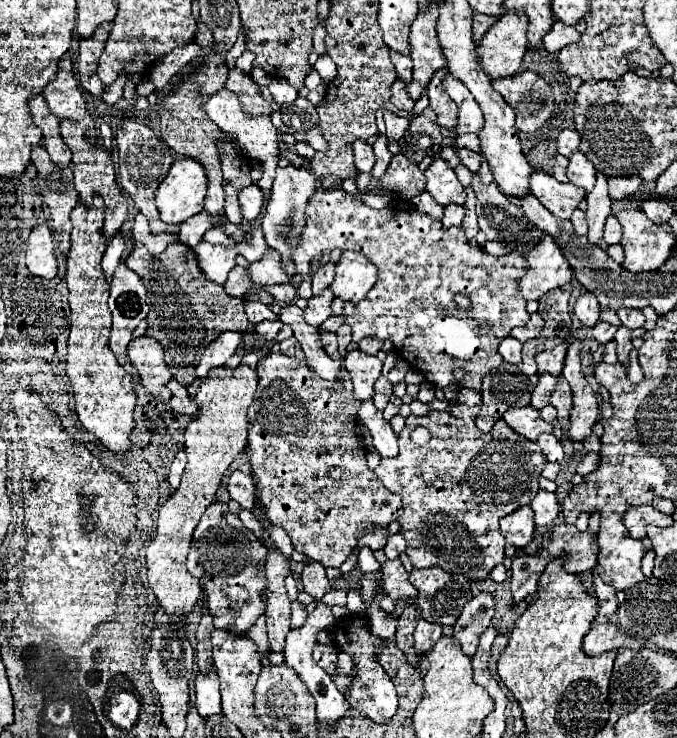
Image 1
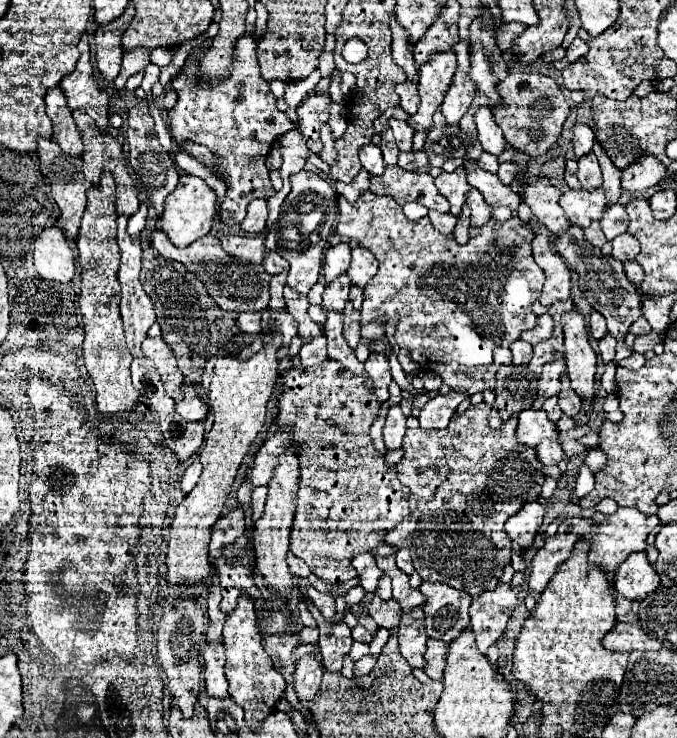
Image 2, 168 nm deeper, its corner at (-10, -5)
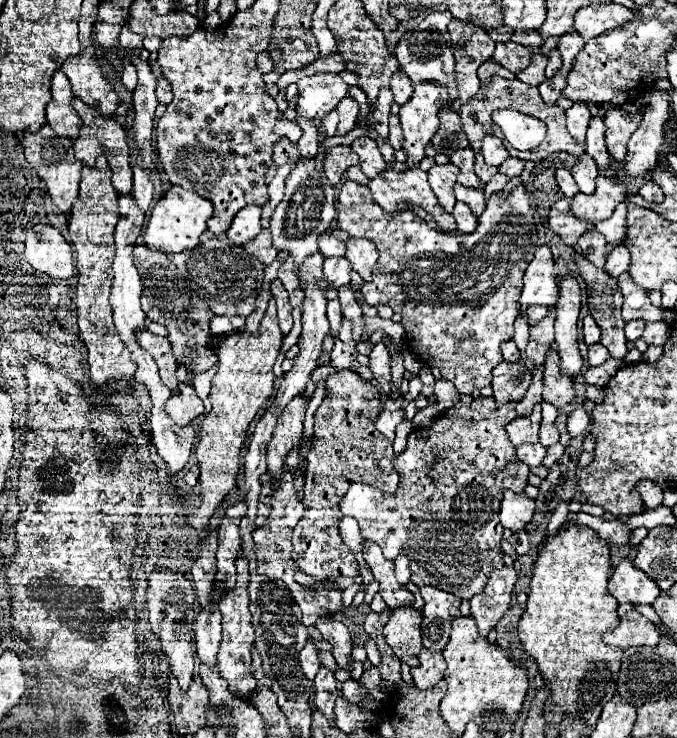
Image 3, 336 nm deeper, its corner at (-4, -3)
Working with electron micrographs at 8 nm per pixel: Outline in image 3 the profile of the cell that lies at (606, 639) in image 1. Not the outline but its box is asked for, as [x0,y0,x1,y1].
[604,611,660,649]

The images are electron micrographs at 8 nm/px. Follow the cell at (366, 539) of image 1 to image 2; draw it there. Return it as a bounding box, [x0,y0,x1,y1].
[352,553,382,593]

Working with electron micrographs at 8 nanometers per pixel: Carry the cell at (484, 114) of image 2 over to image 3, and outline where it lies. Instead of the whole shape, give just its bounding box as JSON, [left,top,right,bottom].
[480,135,508,167]

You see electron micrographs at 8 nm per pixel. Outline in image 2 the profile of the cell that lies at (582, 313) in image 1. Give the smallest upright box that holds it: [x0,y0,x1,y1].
[590,311,608,339]

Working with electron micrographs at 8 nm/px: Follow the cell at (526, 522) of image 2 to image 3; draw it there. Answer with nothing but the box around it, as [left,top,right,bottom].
[500,491,534,533]

